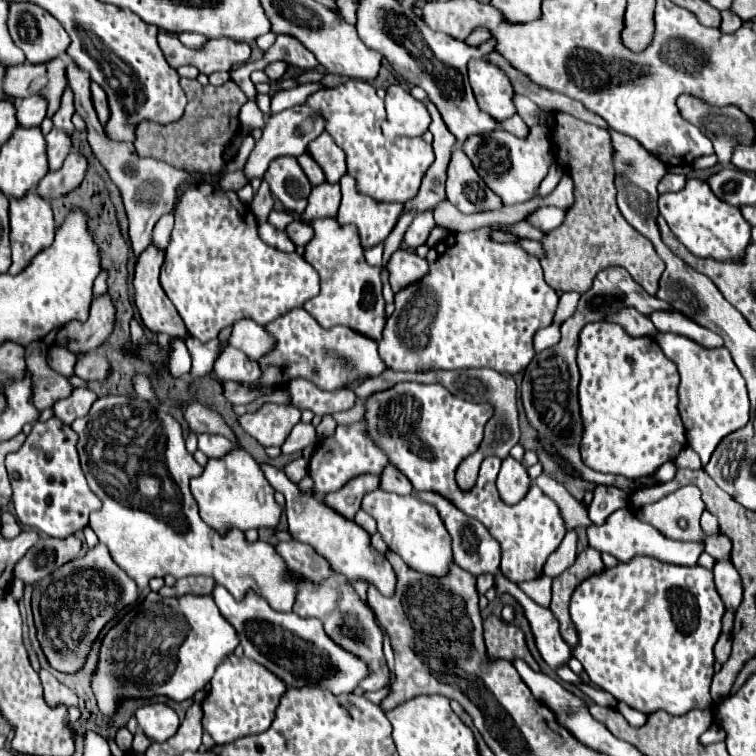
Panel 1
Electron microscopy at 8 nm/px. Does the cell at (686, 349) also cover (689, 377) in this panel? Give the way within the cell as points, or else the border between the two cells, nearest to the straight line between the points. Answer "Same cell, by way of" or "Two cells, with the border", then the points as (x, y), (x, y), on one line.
Same cell, by way of (686, 363)

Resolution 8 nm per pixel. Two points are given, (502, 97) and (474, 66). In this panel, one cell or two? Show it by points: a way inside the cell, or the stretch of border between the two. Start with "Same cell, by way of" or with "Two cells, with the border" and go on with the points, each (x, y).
Same cell, by way of (484, 73)

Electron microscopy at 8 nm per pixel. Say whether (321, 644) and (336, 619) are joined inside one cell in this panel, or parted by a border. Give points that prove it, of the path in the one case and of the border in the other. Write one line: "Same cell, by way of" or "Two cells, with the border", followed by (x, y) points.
Two cells, with the border (295, 612), (301, 617), (312, 617), (321, 620), (324, 630), (330, 638), (335, 639), (340, 646), (352, 651), (352, 654), (359, 655), (360, 658)

